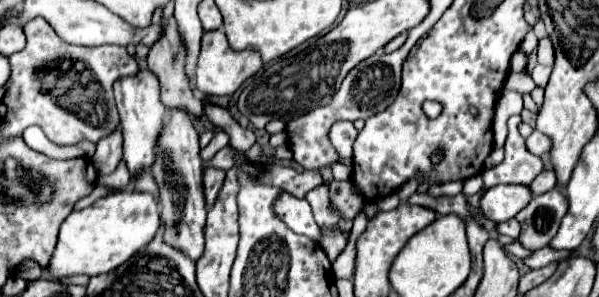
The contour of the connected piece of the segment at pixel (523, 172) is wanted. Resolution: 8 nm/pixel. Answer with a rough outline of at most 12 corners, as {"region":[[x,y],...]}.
{"region":[[520,116],[508,118],[504,162],[484,170],[484,188],[528,186],[542,160],[518,134]]}

